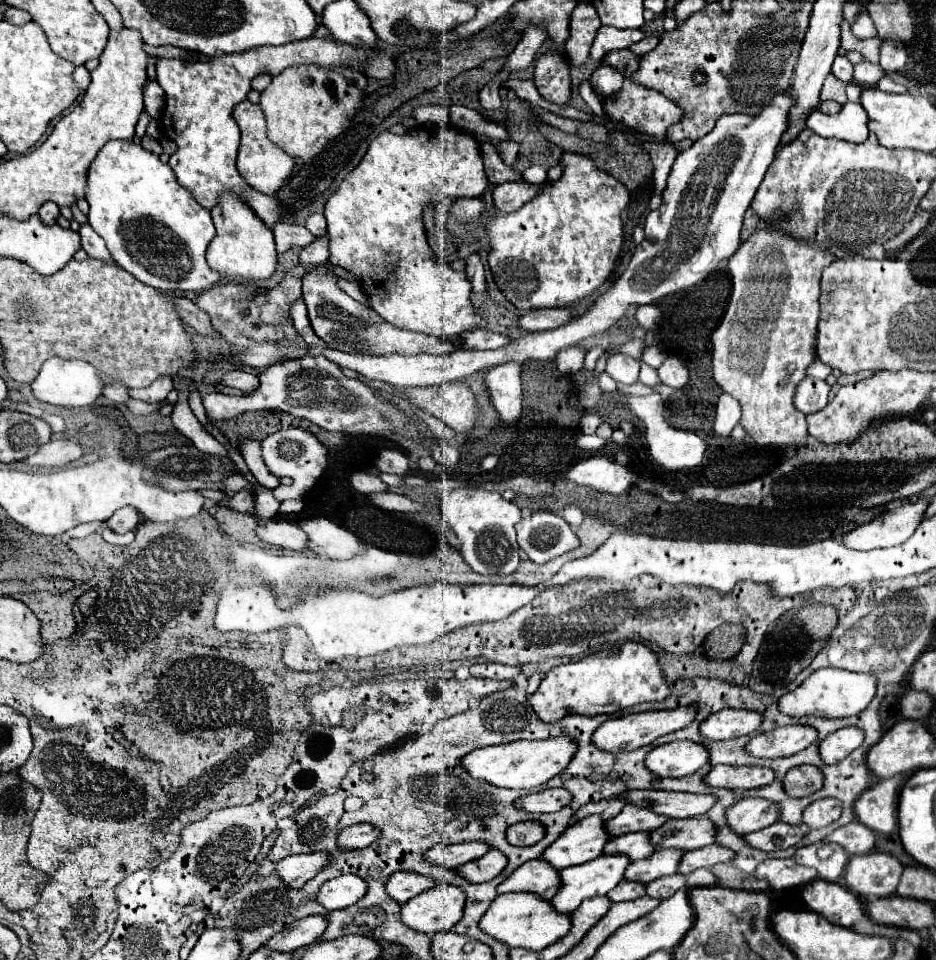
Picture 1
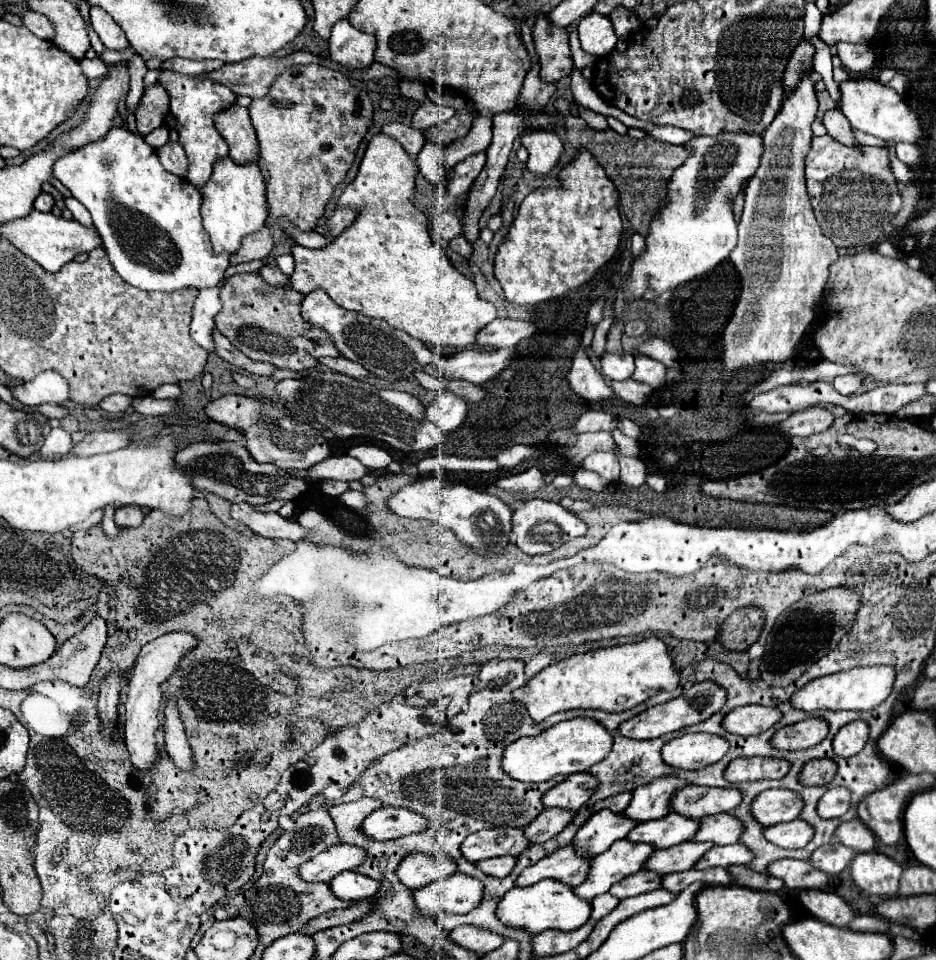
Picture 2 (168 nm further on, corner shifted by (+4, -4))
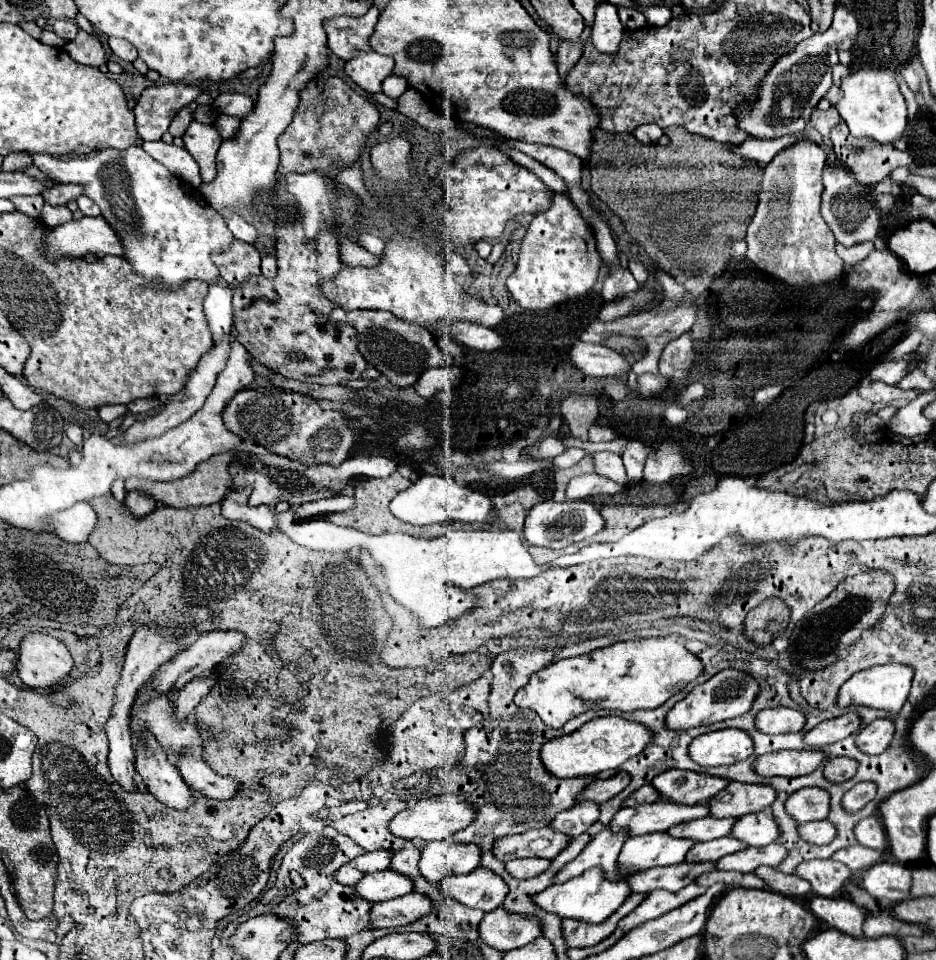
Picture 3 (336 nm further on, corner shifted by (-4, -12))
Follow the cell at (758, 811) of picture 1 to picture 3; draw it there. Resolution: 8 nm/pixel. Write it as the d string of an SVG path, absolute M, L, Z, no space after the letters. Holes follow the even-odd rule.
M816 786L802 788L788 798L786 810L794 816L798 824L804 824L810 820L824 820L830 812L830 796L826 790Z

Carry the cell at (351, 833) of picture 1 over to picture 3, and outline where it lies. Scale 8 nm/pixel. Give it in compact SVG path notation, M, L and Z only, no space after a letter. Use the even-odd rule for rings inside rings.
M442 794L438 798L430 796L430 798L422 798L418 802L412 802L406 810L402 810L398 816L394 816L394 820L390 822L390 832L394 836L406 838L406 840L414 840L414 838L422 838L426 842L444 840L450 834L470 826L474 818L476 818L476 806L472 806L466 796Z

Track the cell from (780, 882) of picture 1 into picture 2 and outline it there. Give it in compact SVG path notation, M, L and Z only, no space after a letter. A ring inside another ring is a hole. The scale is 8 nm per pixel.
M776 860L776 862L768 864L766 872L770 876L784 880L784 886L790 890L794 890L794 888L822 890L826 886L826 874L812 868L810 862L806 862L806 860Z

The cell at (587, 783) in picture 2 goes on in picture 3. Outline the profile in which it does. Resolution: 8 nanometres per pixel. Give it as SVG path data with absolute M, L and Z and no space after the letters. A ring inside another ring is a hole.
M622 770L622 772L618 772L616 776L612 776L612 778L608 778L608 780L596 780L596 782L592 782L592 784L582 792L582 796L580 796L578 802L582 802L582 800L592 800L592 802L596 802L596 804L602 804L602 802L614 798L616 794L620 794L620 790L624 790L628 784L630 784L630 776L628 776L628 772Z

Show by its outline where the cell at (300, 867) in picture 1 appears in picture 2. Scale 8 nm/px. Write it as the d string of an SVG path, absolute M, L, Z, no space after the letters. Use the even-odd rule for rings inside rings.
M336 844L332 848L326 848L318 856L304 862L298 872L300 878L306 882L330 882L336 874L344 870L356 868L364 860L364 850L348 844Z

